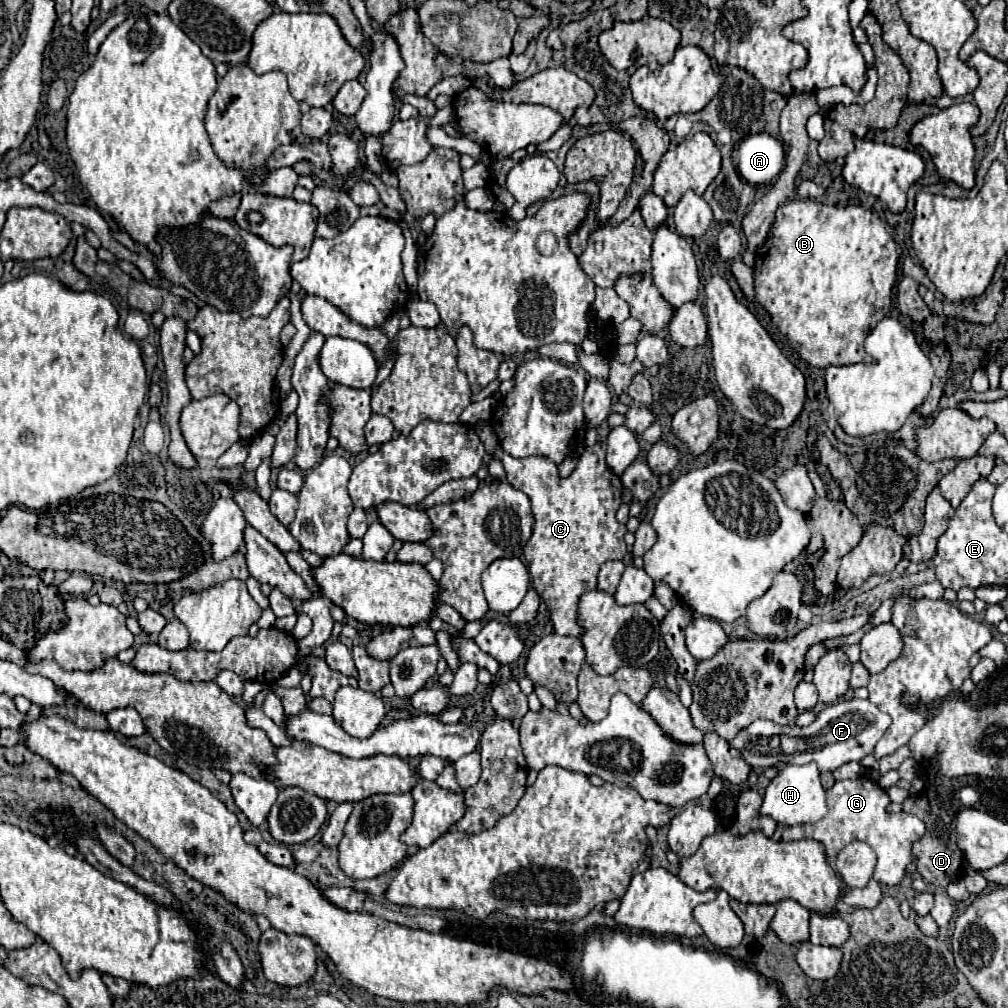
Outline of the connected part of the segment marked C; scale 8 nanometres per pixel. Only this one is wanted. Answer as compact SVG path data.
M490 424L474 428L486 450L494 452L504 464L508 482L518 486L532 502L532 538L524 546L532 588L548 606L556 634L580 638L584 634L584 628L578 624L580 596L598 586L598 572L604 562L622 560L628 552L624 542L626 526L616 520L616 512L622 504L622 482L606 464L606 442L586 448L570 478L560 478L558 466L544 456L512 458L500 450Z

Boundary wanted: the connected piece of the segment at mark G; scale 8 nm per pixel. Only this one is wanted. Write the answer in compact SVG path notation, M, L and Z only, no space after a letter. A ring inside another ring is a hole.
M860 776L856 780L842 780L836 782L828 790L828 814L818 820L816 824L796 824L782 828L782 840L818 840L824 844L824 854L832 864L838 852L854 840L862 840L876 850L878 864L876 864L876 882L896 886L904 878L908 866L916 860L912 854L912 844L918 842L926 834L926 824L908 812L888 814L886 808L890 798L886 790L882 790L872 778Z

